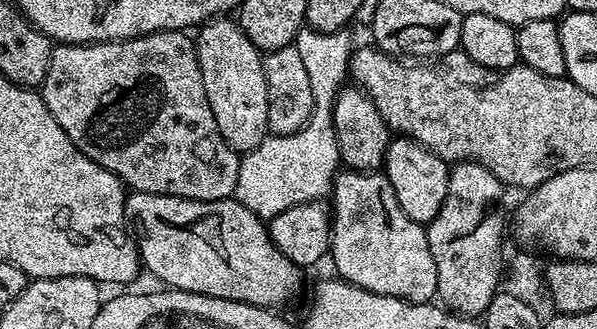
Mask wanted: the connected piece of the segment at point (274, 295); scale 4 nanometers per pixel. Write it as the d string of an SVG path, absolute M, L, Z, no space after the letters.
M129 191L124 198L124 219L140 252L143 271L157 276L164 283L161 285L177 292L193 292L210 298L246 302L259 308L272 308L294 299L304 284L300 267L274 246L267 223L234 198L202 202Z

